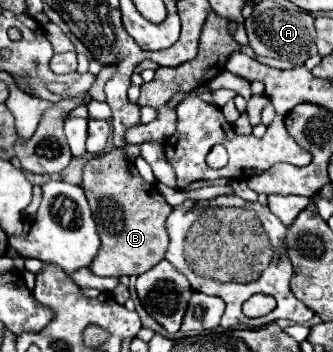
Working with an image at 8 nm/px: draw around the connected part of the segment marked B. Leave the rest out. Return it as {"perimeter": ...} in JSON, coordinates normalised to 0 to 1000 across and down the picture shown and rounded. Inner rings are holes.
{"perimeter":[[[360,420],[324,438],[282,443],[252,472],[246,534],[258,545],[288,653],[300,665],[306,699],[270,773],[288,784],[414,784],[474,750],[505,705],[505,659],[492,631],[517,591],[474,551],[462,523],[444,523],[384,460]]]}

